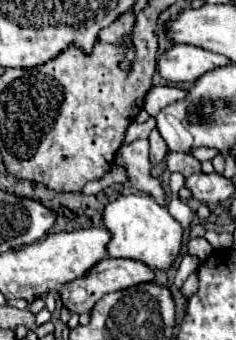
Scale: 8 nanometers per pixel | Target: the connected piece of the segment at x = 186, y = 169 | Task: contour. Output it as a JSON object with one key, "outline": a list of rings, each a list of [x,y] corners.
{"outline":[[[170,152],[166,156],[166,164],[170,168],[170,172],[180,172],[182,176],[192,176],[192,174],[200,174],[200,162],[192,156],[192,154],[174,154]]]}

